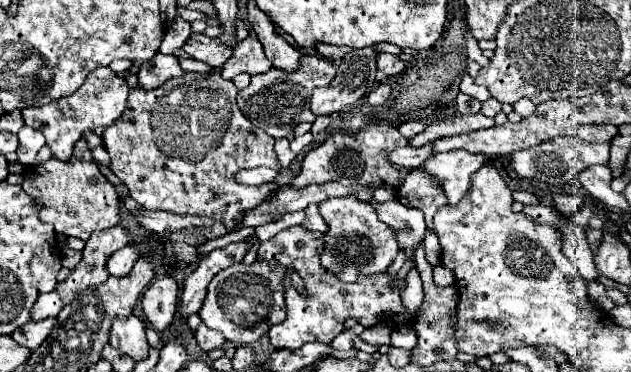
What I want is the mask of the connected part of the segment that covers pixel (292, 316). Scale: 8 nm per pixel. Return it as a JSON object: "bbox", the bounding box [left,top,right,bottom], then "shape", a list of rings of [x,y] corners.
{"bbox":[259,227,403,349],"shape":[[[303,227],[283,229],[273,239],[263,241],[259,247],[261,259],[271,261],[275,257],[275,261],[279,261],[279,265],[297,271],[305,281],[305,289],[309,291],[307,297],[301,297],[301,294],[290,285],[290,279],[284,279],[287,319],[269,329],[271,345],[275,349],[283,349],[283,347],[299,349],[303,343],[309,343],[309,341],[331,343],[343,331],[343,323],[349,317],[355,317],[365,327],[371,327],[377,323],[379,313],[383,313],[383,315],[403,313],[401,299],[399,299],[403,281],[399,283],[397,289],[389,289],[389,285],[395,277],[387,277],[385,273],[379,273],[379,275],[371,275],[371,277],[361,277],[357,283],[343,283],[333,273],[327,273],[321,267],[321,263],[319,263],[321,251],[323,251],[323,233],[307,231]]]}

